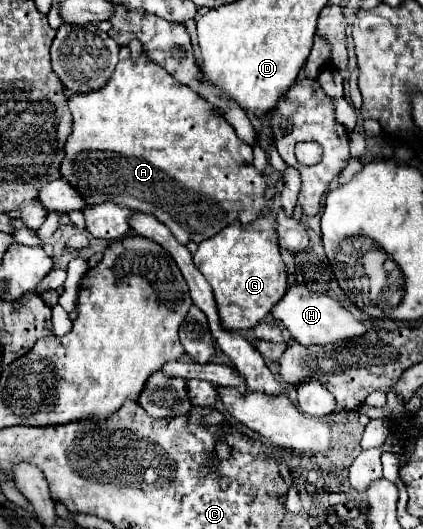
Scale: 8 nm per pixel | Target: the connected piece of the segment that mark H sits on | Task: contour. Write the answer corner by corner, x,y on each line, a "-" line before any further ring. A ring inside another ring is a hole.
292,285
288,293
282,297
280,303
274,305
270,311
274,319
282,321
284,327
292,333
292,339
302,343
302,345
324,345
324,343
334,343
334,341
344,341
350,337
360,337
366,333
364,323
360,323
350,311
346,311
336,299
328,295
320,295
310,291
304,285

